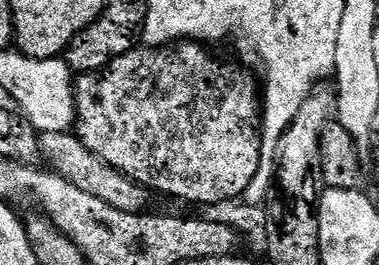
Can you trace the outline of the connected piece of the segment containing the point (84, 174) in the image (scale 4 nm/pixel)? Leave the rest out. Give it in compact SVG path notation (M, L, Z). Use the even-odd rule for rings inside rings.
M74 132L42 134L39 139L39 151L42 160L48 161L46 164L54 172L73 183L73 187L81 187L81 191L87 192L88 195L97 195L101 203L109 203L109 207L117 207L130 213L138 213L148 208L149 190L129 179L121 171L109 167L105 159L93 155L93 151L89 151L89 147L85 147L85 143L81 143Z

